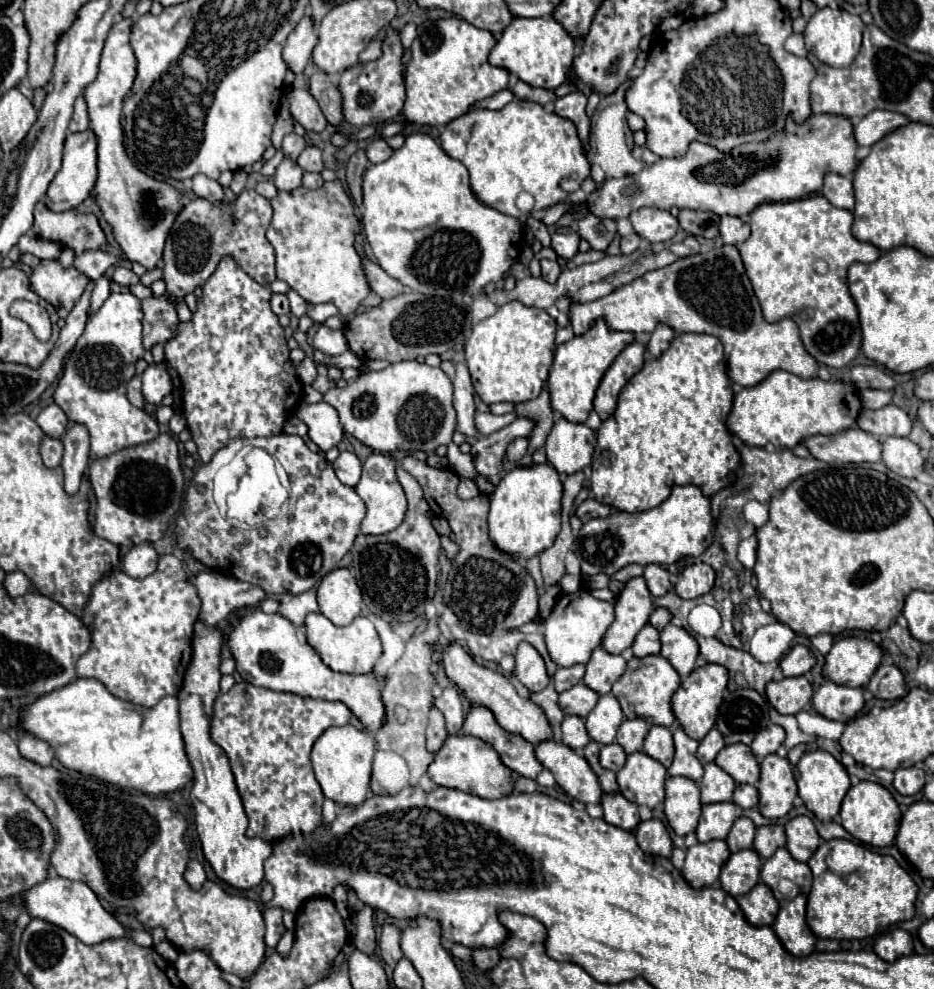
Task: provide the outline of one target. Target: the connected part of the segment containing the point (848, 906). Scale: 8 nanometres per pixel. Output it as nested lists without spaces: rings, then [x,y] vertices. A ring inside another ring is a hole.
[[[831,839],[821,841],[807,865],[813,871],[813,887],[807,895],[807,923],[817,937],[875,937],[889,925],[909,921],[915,915],[917,885],[889,855],[877,855],[853,841]]]

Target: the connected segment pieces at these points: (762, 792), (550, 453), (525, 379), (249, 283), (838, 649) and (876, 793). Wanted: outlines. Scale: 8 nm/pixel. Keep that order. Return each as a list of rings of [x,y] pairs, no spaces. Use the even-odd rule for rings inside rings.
[[[775,753],[767,755],[761,761],[761,777],[759,777],[759,813],[767,819],[785,817],[791,807],[793,799],[797,797],[797,785],[793,777],[791,763],[787,759],[777,757]]]
[[[561,419],[553,425],[547,437],[547,461],[557,469],[557,473],[577,473],[591,465],[595,443],[595,433],[587,425]]]
[[[509,301],[509,303],[501,305],[495,315],[479,321],[473,327],[471,337],[465,343],[465,359],[467,359],[471,379],[473,379],[473,387],[475,387],[477,395],[481,397],[481,401],[487,405],[491,405],[491,403],[513,403],[515,405],[515,403],[535,399],[539,395],[539,391],[543,389],[549,367],[553,363],[555,329],[557,329],[557,323],[545,309],[527,307],[521,301]]]
[[[223,257],[203,285],[203,297],[197,299],[197,311],[191,321],[179,323],[177,333],[165,343],[165,359],[177,369],[183,387],[183,415],[187,429],[199,447],[199,457],[209,463],[211,457],[237,437],[271,437],[279,435],[287,415],[291,415],[301,397],[303,385],[297,377],[295,363],[289,357],[287,339],[279,317],[269,307],[271,291],[249,277],[233,257]]]
[[[843,637],[825,655],[823,677],[837,681],[837,685],[865,687],[879,667],[881,657],[883,649],[877,643],[859,637]]]
[[[859,781],[857,785],[853,785],[843,803],[841,803],[841,825],[847,833],[851,833],[857,841],[865,843],[865,845],[873,845],[873,847],[885,847],[889,843],[895,841],[899,823],[901,823],[901,811],[893,799],[893,795],[881,787],[879,783],[873,781]]]

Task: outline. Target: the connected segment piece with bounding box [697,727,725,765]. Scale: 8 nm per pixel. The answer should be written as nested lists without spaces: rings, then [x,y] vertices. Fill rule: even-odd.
[[[713,727],[713,729],[705,735],[705,739],[699,743],[697,759],[699,759],[703,765],[705,765],[705,763],[711,763],[723,747],[725,747],[723,737],[721,737],[721,733],[717,733],[717,729]]]

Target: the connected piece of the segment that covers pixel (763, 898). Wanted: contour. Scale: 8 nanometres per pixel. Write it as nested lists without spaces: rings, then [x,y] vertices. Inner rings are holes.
[[[763,883],[755,885],[745,897],[741,897],[739,905],[741,905],[745,919],[757,927],[765,927],[765,925],[771,927],[779,913],[777,899],[773,897],[771,889]]]

